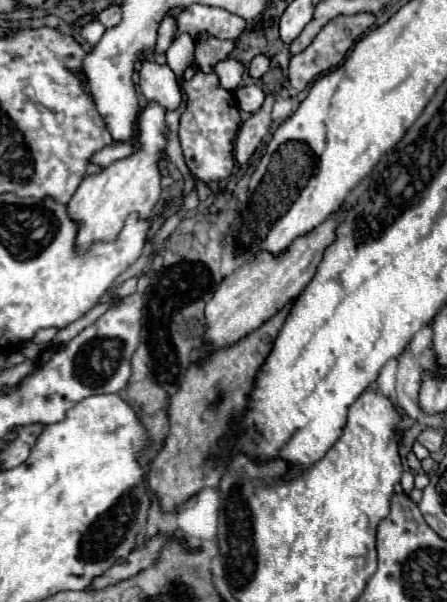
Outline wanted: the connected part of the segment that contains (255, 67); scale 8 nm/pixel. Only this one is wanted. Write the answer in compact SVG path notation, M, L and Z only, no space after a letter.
M260 54L260 56L256 56L256 58L250 62L248 74L250 74L254 80L262 78L262 74L268 70L268 64L270 64L270 60L268 60L264 54Z

